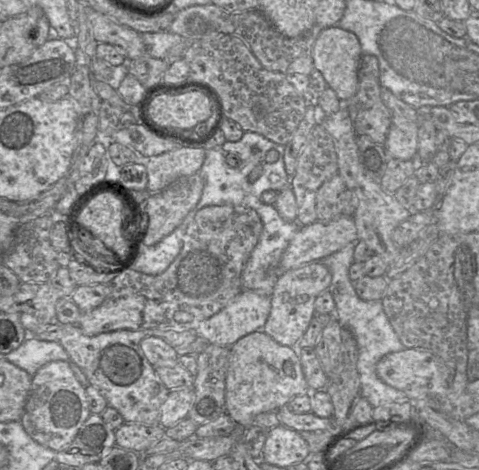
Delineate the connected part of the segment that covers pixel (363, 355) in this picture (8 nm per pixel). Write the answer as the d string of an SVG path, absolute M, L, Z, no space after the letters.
M356 241L349 243L339 251L323 258L321 261L330 270L332 280L328 291L335 302L335 319L342 328L351 331L357 342L358 361L357 370L361 384L361 395L373 407L382 404L409 400L405 394L383 382L376 373L376 365L385 355L399 352L405 349L394 331L390 321L384 312L382 302L362 300L356 293L353 281L349 277L349 268L354 261L354 249Z

